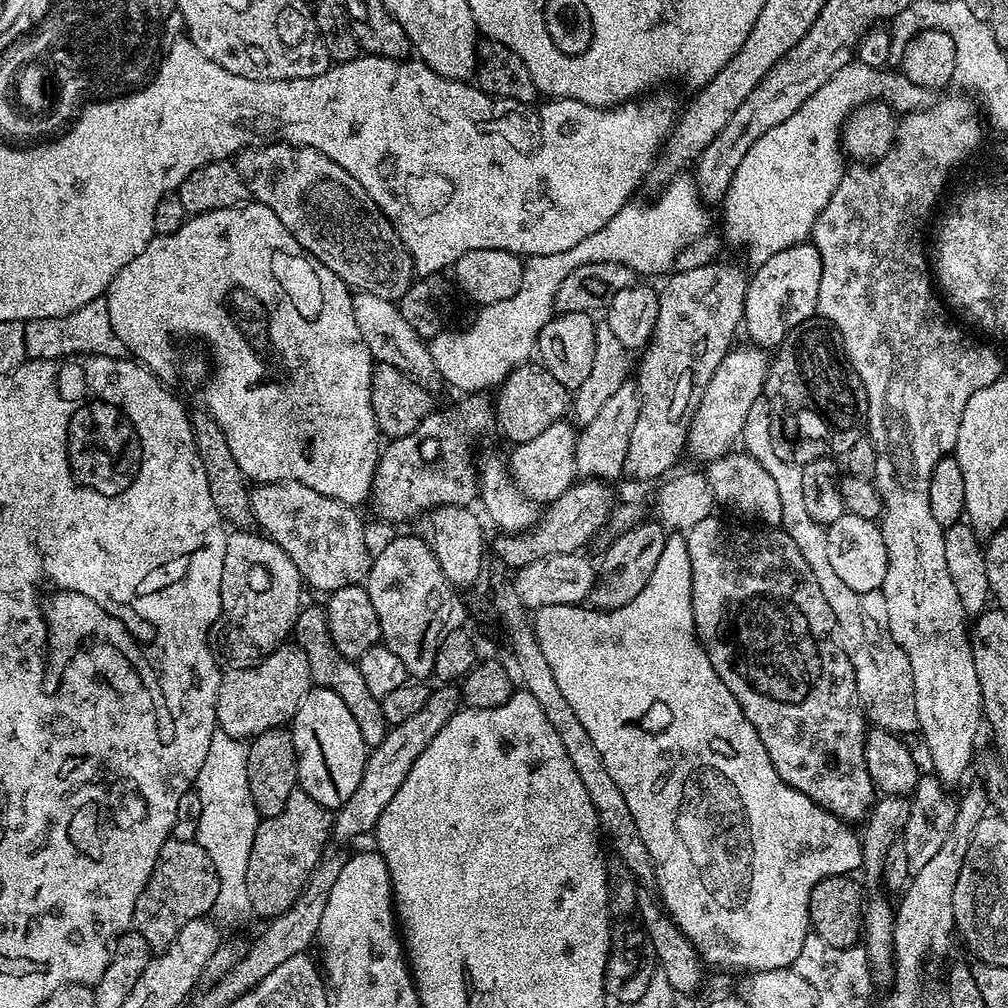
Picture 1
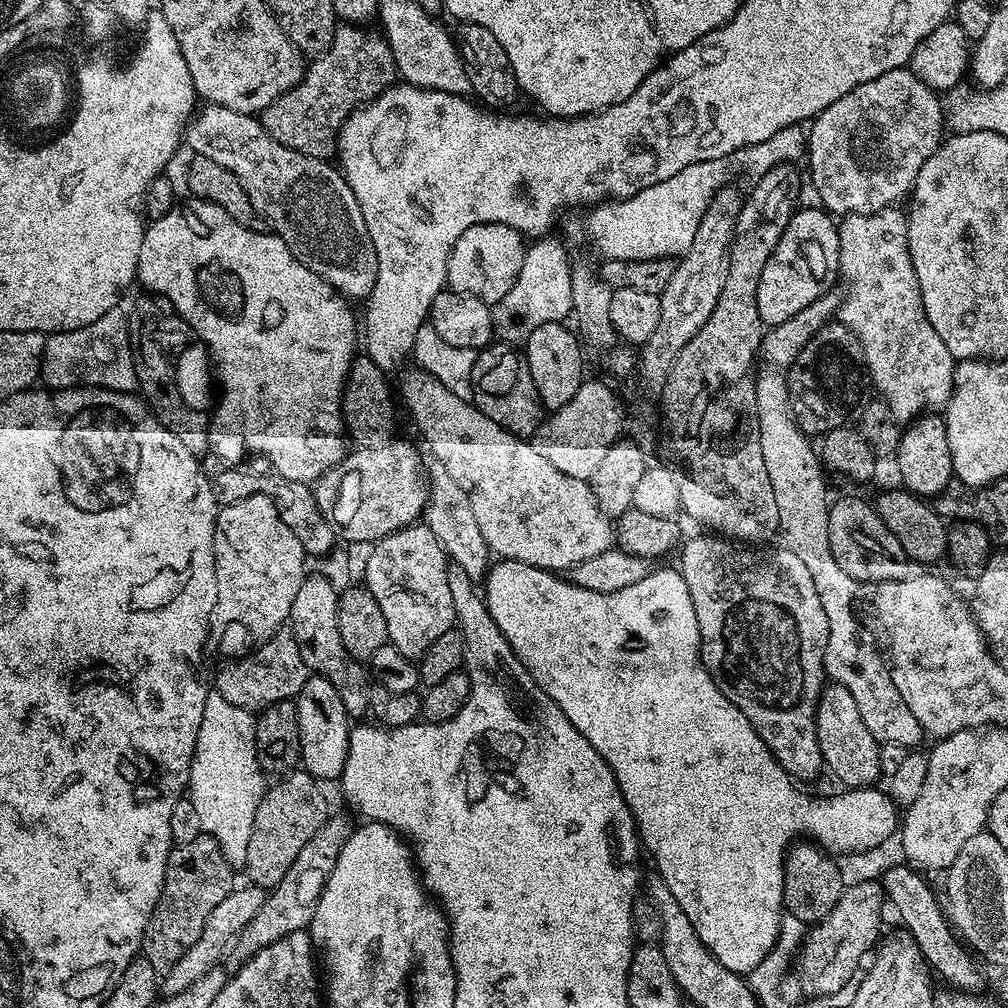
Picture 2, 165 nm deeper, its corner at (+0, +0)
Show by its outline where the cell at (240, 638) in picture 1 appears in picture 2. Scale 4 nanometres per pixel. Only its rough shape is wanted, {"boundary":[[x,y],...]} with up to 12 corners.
{"boundary":[[271,496],[216,514],[208,638],[239,658],[289,623],[306,553]]}

